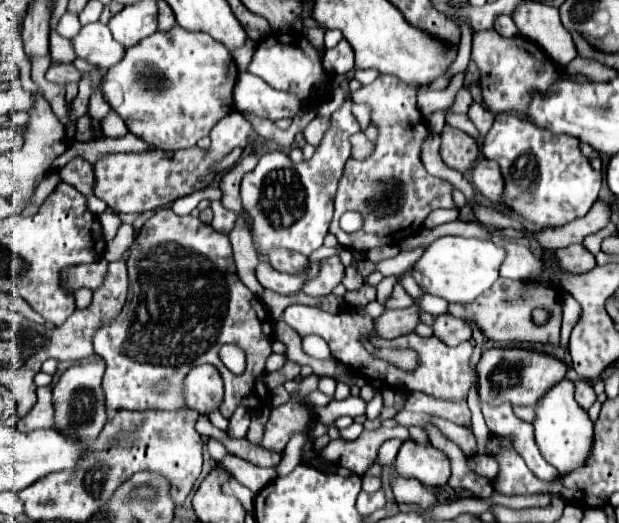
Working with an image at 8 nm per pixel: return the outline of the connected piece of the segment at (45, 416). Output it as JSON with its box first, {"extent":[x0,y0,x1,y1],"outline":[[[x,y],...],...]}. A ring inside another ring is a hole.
{"extent":[18,386,54,432],"outline":[[[52,386],[38,388],[38,402],[26,418],[18,422],[20,432],[36,428],[54,428],[54,404],[52,404]]]}

